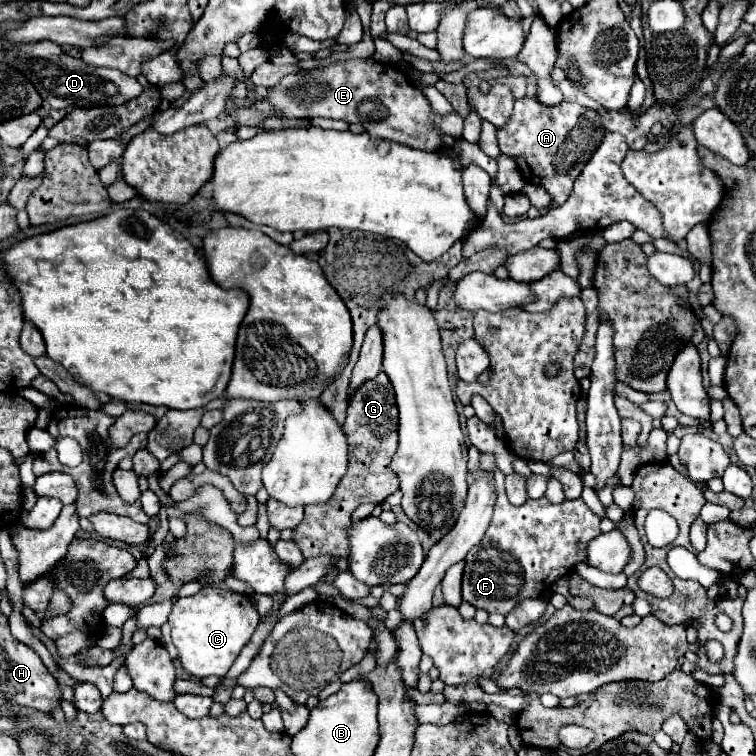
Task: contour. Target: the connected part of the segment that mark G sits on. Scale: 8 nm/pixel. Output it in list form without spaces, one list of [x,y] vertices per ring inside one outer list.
[[[385,373],[365,381],[349,401],[347,421],[343,431],[349,443],[349,467],[339,481],[331,501],[323,505],[307,505],[303,521],[293,529],[295,545],[299,545],[305,559],[317,557],[323,553],[347,557],[347,533],[351,529],[351,513],[363,503],[381,505],[391,493],[399,489],[397,475],[391,471],[389,463],[397,451],[397,405],[395,393]]]

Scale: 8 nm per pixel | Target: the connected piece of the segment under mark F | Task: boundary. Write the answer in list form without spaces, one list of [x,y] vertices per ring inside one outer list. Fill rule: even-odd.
[[[499,469],[493,471],[493,481],[497,493],[493,519],[481,543],[465,557],[461,593],[463,601],[475,609],[507,615],[523,599],[541,597],[549,583],[569,575],[575,565],[587,563],[585,549],[589,541],[601,533],[601,517],[597,517],[583,499],[565,499],[561,505],[553,505],[547,497],[541,497],[527,499],[525,505],[515,507],[505,495],[503,473]]]

